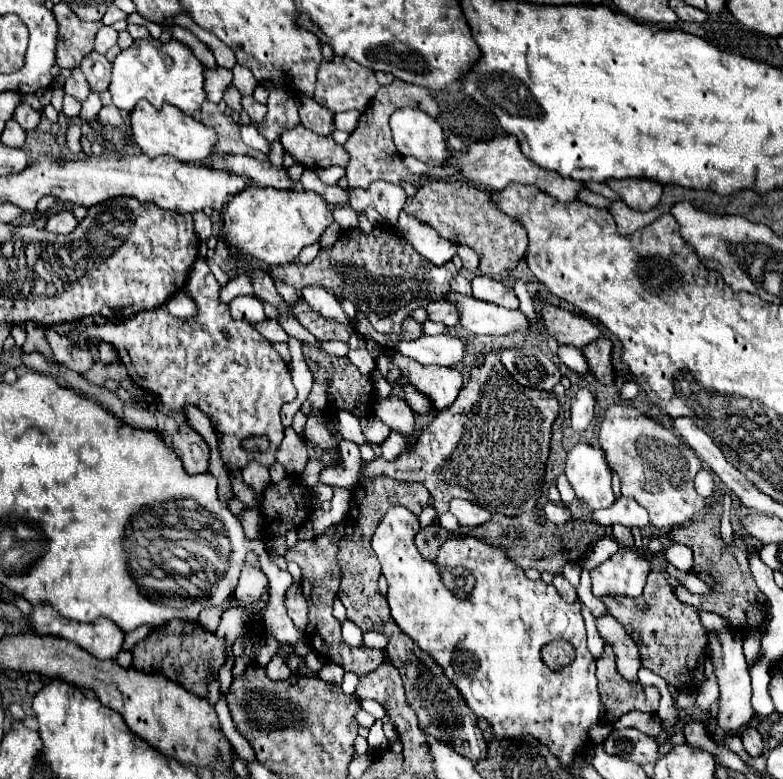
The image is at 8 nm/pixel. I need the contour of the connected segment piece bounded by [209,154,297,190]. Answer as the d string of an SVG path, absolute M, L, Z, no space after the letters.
M213 154L209 166L249 176L253 180L253 184L257 184L257 186L273 186L279 190L297 188L297 182L287 176L287 168L283 168L283 166L277 168L269 160L261 162L251 156L233 156L233 154L221 158L221 156Z

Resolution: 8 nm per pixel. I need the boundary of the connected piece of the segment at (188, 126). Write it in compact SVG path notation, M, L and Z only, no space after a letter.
M141 100L135 106L135 112L131 112L131 132L135 142L141 146L141 150L147 156L163 156L163 154L171 154L177 160L183 162L205 162L209 160L209 156L213 154L213 148L217 144L217 132L209 126L205 126L203 122L195 120L193 116L187 116L185 112L181 112L179 108L165 104L159 110L151 108L151 104L147 104L147 100Z

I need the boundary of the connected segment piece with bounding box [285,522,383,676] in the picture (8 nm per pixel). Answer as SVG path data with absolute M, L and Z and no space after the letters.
M333 524L325 534L317 536L315 540L299 540L293 548L289 548L285 552L285 560L287 562L297 562L301 572L303 572L303 580L301 580L301 590L305 594L305 598L309 600L309 626L305 636L309 638L311 648L315 648L321 656L327 656L329 660L341 664L345 668L345 672L353 672L357 676L367 674L371 670L375 670L381 660L383 660L383 650L375 650L375 648L367 648L367 646L349 646L345 644L345 640L341 638L341 626L337 624L337 620L333 618L333 600L337 598L337 590L339 590L339 582L341 582L341 568L337 564L337 552L339 552L339 540L345 532L345 524Z

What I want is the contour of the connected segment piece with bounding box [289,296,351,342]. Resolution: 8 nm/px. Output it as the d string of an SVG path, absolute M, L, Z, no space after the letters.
M299 296L299 300L295 304L289 304L293 316L299 320L299 324L303 328L307 328L315 338L319 340L341 340L341 342L349 342L351 336L351 328L335 322L335 320L327 320L321 314L313 312L309 308L309 304Z

